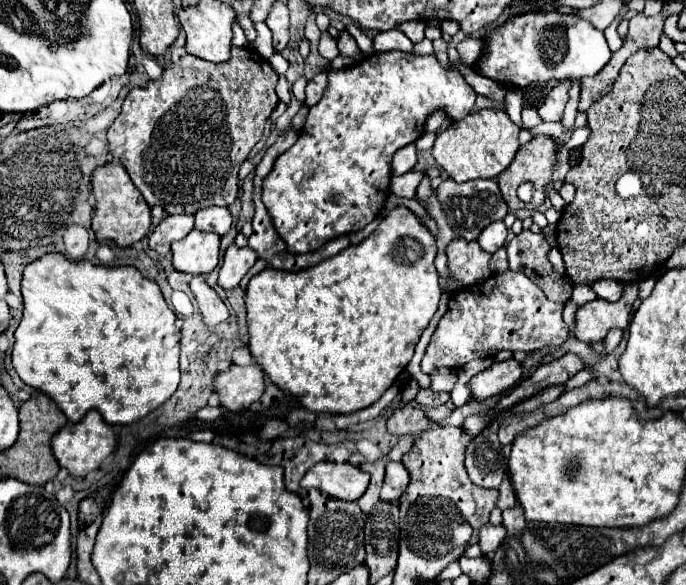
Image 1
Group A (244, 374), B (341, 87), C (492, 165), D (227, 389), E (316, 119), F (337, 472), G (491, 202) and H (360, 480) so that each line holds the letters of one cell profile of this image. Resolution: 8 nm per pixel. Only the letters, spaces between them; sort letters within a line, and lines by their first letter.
A D
B E
C
F H
G

